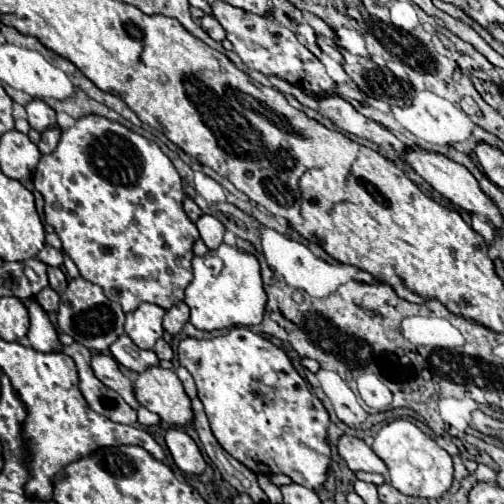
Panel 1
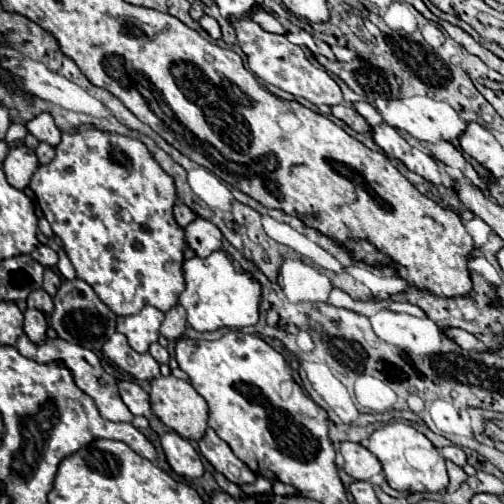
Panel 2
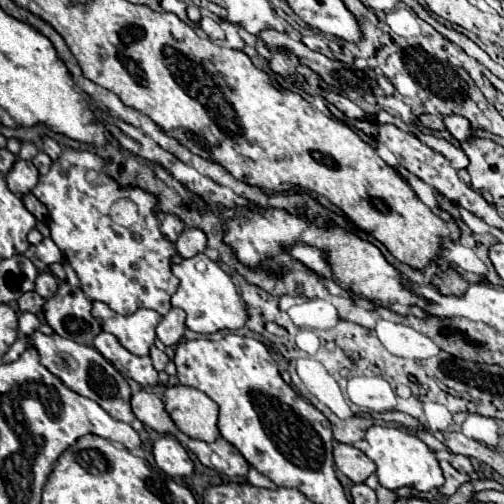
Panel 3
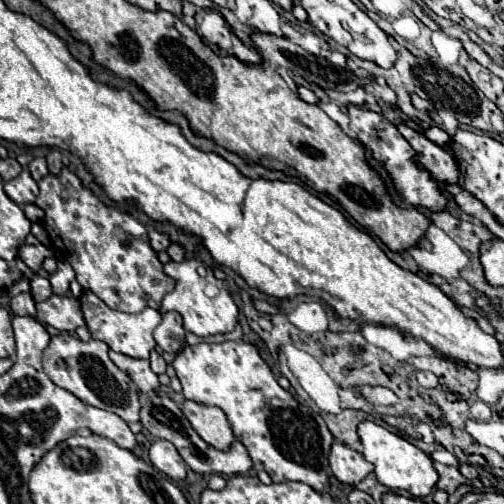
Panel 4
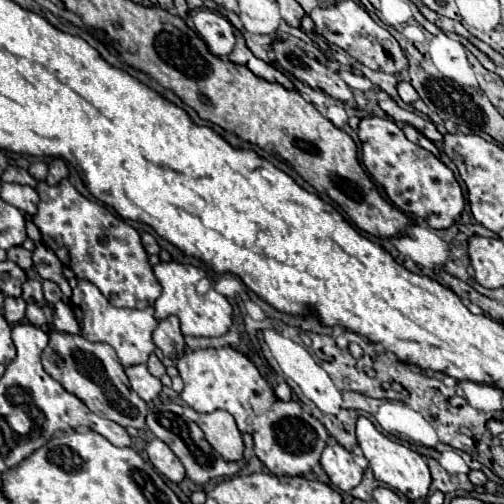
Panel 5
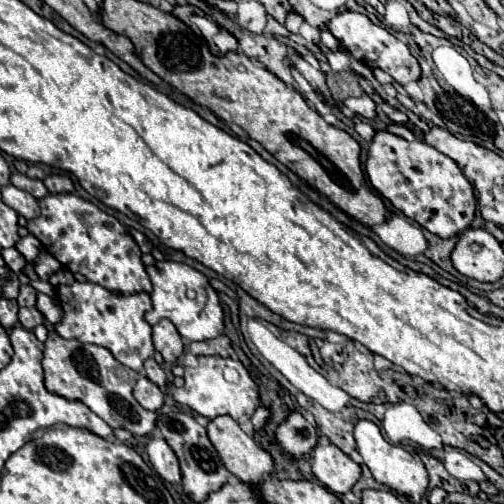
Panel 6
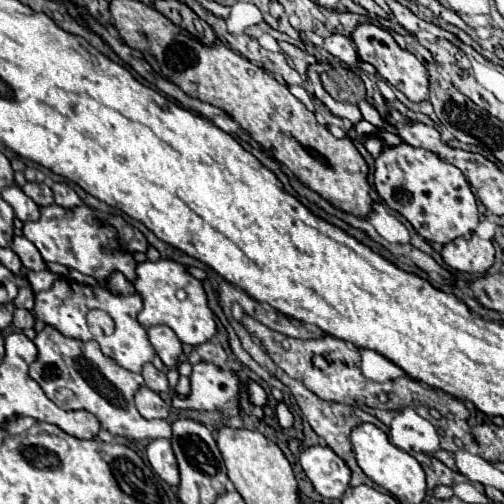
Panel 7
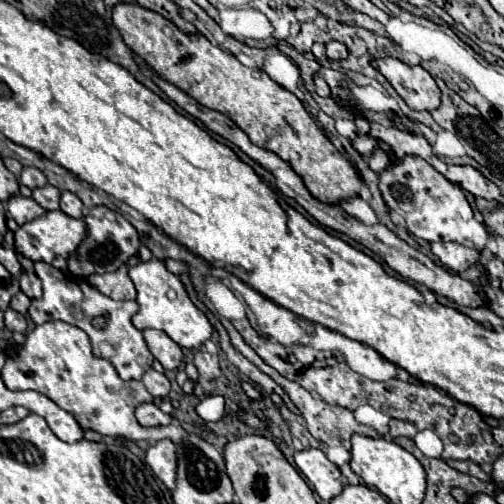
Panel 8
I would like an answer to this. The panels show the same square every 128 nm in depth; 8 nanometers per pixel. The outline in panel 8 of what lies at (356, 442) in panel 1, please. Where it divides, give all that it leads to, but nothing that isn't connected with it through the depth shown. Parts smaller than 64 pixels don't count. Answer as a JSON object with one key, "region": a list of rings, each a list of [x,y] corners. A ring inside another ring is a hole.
{"region":[[[308,448],[294,454],[296,468],[312,482],[316,494],[322,500],[332,500],[344,488],[340,470],[326,458],[326,454],[318,448]]]}

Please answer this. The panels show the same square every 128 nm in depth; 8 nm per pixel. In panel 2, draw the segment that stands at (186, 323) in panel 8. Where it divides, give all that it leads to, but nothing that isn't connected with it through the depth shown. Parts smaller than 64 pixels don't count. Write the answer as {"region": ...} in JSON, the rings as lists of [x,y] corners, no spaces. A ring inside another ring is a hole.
{"region":[[[222,250],[212,252],[208,258],[190,258],[182,266],[186,290],[178,296],[178,302],[188,312],[188,324],[198,332],[212,332],[218,328],[244,328],[258,322],[260,284],[246,274],[236,272],[232,262]]]}

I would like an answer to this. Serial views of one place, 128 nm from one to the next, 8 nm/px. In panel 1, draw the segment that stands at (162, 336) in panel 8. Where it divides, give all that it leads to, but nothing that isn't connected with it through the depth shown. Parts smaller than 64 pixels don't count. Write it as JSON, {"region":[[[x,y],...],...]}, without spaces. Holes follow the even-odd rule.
{"region":[[[180,302],[180,304],[172,306],[172,308],[166,312],[162,326],[164,326],[166,332],[170,332],[170,334],[174,336],[174,334],[178,334],[178,332],[184,328],[184,324],[188,322],[188,318],[190,318],[190,308],[188,308],[184,302]]]}

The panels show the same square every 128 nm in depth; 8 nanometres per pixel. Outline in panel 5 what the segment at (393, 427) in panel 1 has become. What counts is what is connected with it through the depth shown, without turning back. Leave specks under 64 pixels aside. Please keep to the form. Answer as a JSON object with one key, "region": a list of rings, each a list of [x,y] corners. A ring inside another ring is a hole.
{"region":[[[360,416],[360,420],[356,422],[356,438],[358,438],[358,444],[364,452],[364,458],[368,460],[376,480],[388,484],[390,488],[394,488],[396,492],[404,494],[408,500],[418,500],[418,498],[424,498],[428,494],[428,488],[430,488],[430,472],[428,472],[428,464],[426,464],[426,458],[416,454],[414,450],[410,450],[408,446],[404,444],[398,444],[398,442],[392,442],[390,438],[386,438],[384,434],[380,434],[374,424]]]}

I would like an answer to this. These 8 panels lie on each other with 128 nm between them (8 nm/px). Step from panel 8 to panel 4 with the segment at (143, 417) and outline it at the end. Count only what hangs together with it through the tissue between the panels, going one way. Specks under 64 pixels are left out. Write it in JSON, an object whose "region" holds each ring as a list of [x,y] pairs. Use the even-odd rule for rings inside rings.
{"region":[[[110,350],[110,360],[130,376],[130,380],[136,384],[136,388],[144,394],[156,390],[160,386],[158,382],[158,376],[152,372],[150,368],[150,362],[148,360],[138,360],[138,358],[130,358],[130,356],[124,356],[124,354],[118,354],[118,352],[112,352]]]}

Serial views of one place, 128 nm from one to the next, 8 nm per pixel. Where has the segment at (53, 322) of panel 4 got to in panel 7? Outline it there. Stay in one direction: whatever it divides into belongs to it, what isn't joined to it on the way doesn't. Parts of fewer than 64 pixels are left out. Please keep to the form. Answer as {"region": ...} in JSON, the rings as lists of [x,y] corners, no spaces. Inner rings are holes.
{"region":[[[18,308],[18,310],[14,310],[14,320],[12,320],[12,324],[14,324],[14,328],[18,328],[18,330],[32,328],[32,326],[34,326],[34,316],[32,316],[32,312],[28,312],[28,310],[24,310],[24,308]]]}

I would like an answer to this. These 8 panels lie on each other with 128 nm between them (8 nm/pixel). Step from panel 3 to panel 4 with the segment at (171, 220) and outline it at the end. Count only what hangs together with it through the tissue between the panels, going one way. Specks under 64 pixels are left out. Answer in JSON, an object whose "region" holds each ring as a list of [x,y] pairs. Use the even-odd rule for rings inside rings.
{"region":[[[148,230],[148,236],[150,236],[150,244],[156,252],[164,252],[170,246],[170,240],[166,234],[160,234],[156,230]]]}

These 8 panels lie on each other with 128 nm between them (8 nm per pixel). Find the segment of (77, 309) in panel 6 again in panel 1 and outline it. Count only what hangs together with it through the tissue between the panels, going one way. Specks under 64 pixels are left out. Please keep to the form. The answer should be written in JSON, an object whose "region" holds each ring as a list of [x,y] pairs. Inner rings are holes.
{"region":[[[144,302],[134,312],[126,314],[124,330],[138,348],[150,350],[150,348],[154,348],[156,340],[162,338],[162,334],[164,334],[164,328],[162,328],[164,314],[166,314],[164,308]]]}

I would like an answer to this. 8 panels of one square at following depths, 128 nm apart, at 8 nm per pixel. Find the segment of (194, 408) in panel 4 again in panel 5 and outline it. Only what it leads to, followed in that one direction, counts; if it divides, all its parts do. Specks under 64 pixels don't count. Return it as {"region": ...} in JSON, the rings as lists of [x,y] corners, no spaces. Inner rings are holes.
{"region":[[[214,410],[212,414],[202,414],[198,426],[210,446],[226,460],[238,462],[244,458],[244,440],[234,418],[226,410]]]}

